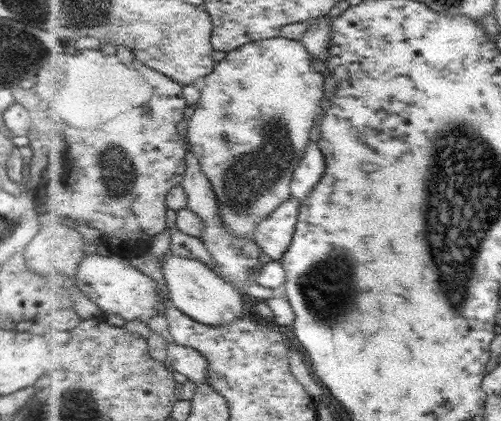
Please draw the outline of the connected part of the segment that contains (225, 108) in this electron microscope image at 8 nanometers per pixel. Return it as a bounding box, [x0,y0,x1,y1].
[189,35,326,239]

